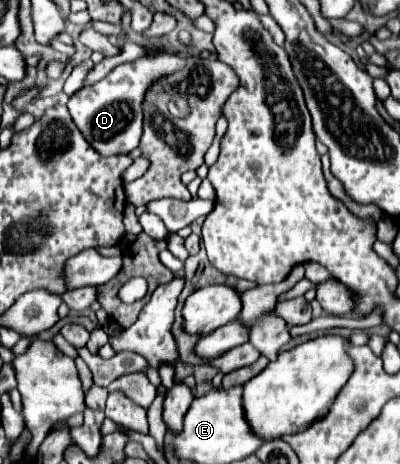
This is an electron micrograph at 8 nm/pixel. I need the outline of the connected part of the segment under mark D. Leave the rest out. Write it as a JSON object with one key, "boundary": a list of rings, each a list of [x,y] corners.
{"boundary":[[[136,59],[114,67],[102,81],[82,89],[68,101],[68,111],[84,139],[104,157],[126,155],[138,147],[142,133],[142,99],[148,83],[184,67],[184,59]]]}

